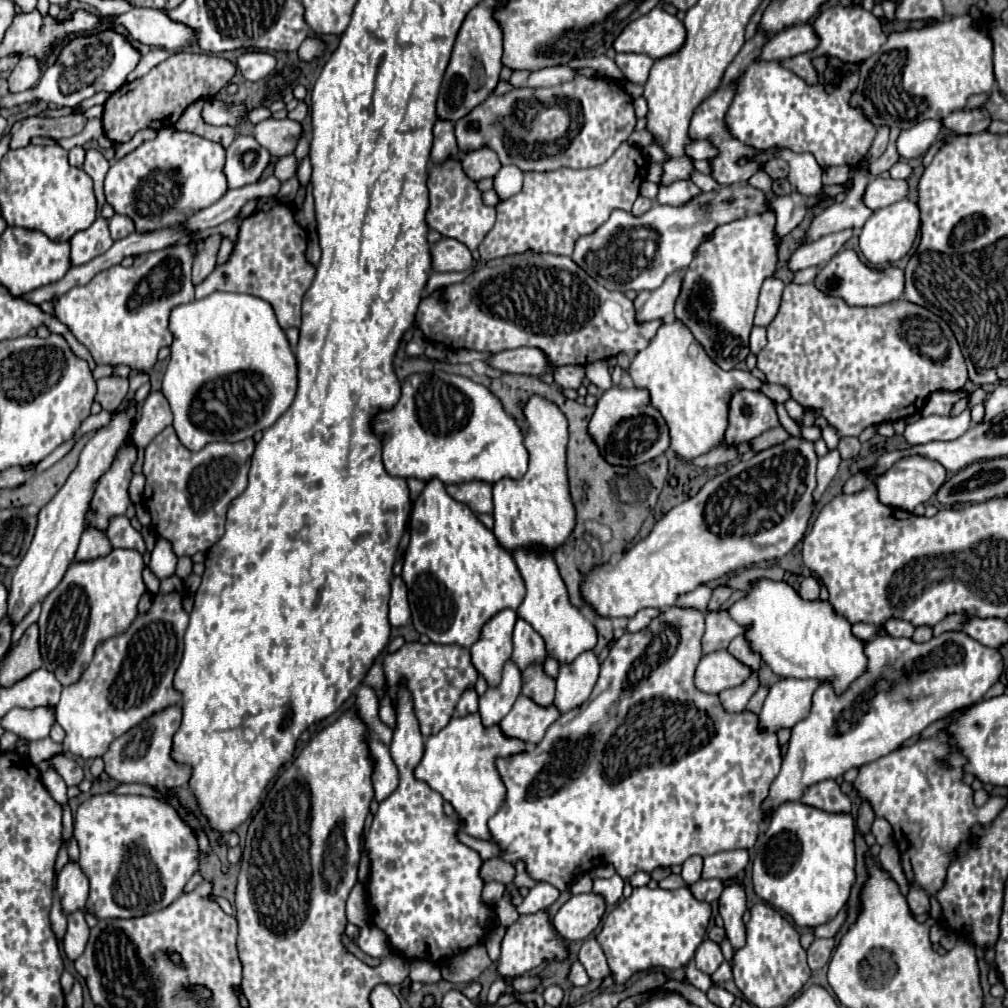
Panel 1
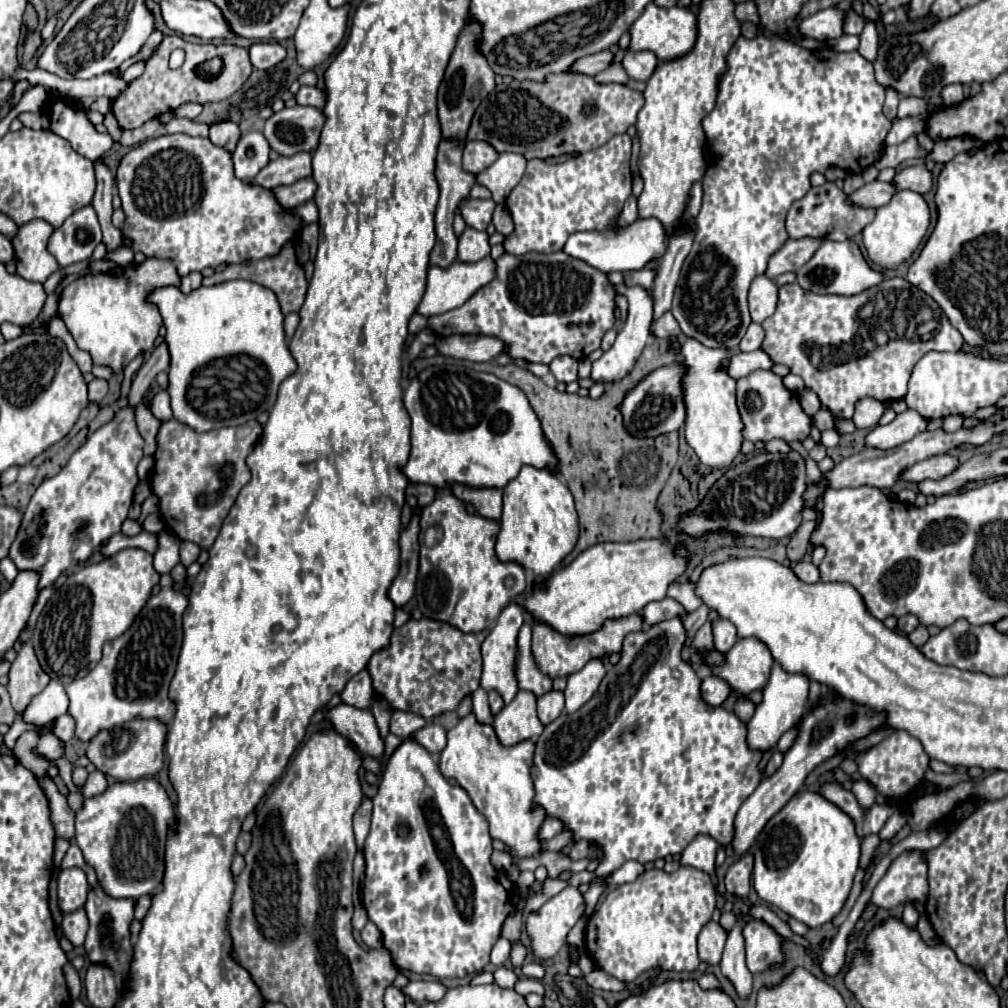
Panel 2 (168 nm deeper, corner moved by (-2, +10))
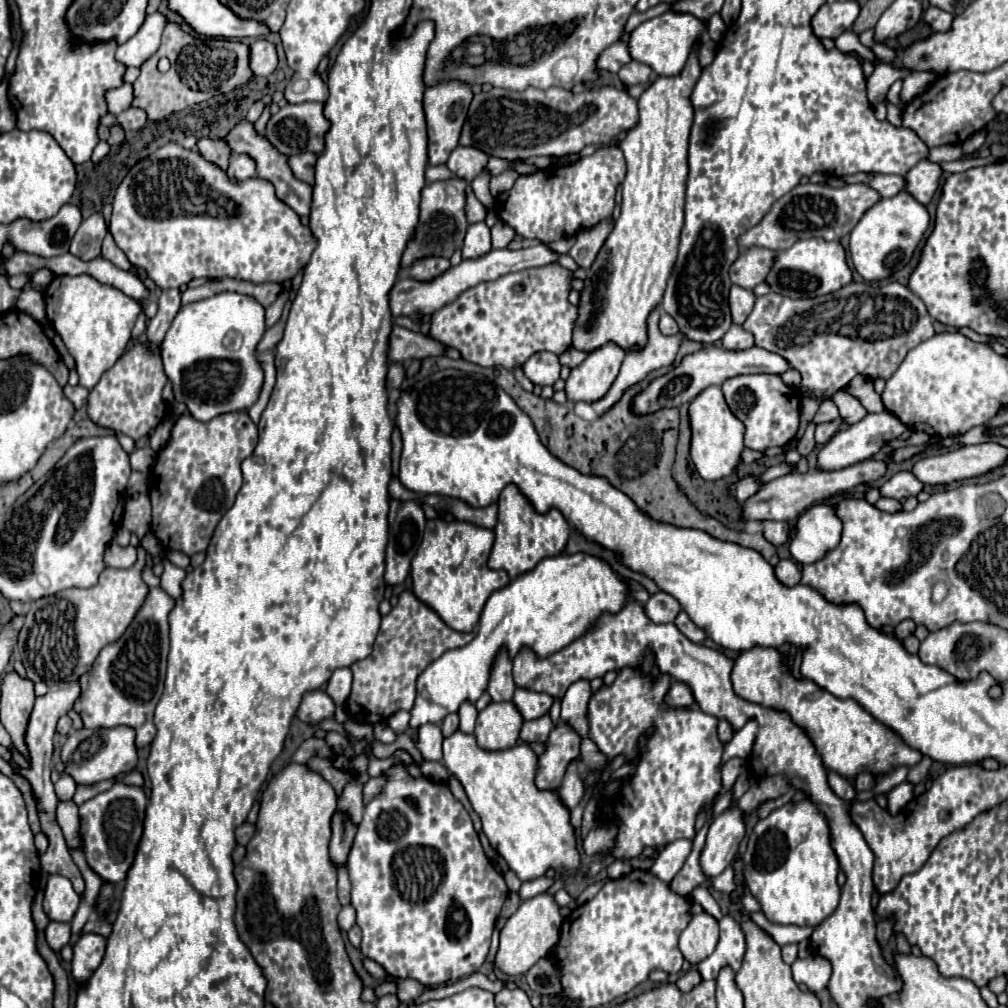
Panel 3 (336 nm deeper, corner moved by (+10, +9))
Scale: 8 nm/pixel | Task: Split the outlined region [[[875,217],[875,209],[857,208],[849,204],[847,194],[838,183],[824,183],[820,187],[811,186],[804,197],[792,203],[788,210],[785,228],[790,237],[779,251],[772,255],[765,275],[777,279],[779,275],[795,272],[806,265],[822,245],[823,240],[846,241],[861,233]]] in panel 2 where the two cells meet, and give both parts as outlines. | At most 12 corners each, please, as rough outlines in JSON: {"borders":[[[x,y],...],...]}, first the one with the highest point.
{"borders":[[[838,183],[811,186],[792,203],[790,239],[846,241],[875,209],[849,204]],[[788,239],[772,255],[765,275],[797,271],[814,257],[822,239]]]}

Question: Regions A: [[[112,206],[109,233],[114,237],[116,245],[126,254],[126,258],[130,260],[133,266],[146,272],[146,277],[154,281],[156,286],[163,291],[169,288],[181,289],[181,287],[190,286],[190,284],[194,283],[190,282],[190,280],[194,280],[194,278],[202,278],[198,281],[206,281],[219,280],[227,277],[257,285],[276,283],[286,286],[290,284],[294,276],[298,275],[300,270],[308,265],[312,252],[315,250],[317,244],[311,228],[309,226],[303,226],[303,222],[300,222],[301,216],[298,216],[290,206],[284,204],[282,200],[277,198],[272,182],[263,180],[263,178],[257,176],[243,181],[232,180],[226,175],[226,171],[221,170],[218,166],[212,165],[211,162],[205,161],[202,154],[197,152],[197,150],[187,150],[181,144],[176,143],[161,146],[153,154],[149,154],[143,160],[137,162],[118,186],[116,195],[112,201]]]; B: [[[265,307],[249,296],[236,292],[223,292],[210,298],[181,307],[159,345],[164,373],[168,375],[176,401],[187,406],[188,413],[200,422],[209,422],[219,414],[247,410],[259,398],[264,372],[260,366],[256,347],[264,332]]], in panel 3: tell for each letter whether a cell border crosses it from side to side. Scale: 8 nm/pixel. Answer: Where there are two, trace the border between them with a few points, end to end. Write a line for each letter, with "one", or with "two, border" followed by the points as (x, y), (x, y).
A: one
B: one

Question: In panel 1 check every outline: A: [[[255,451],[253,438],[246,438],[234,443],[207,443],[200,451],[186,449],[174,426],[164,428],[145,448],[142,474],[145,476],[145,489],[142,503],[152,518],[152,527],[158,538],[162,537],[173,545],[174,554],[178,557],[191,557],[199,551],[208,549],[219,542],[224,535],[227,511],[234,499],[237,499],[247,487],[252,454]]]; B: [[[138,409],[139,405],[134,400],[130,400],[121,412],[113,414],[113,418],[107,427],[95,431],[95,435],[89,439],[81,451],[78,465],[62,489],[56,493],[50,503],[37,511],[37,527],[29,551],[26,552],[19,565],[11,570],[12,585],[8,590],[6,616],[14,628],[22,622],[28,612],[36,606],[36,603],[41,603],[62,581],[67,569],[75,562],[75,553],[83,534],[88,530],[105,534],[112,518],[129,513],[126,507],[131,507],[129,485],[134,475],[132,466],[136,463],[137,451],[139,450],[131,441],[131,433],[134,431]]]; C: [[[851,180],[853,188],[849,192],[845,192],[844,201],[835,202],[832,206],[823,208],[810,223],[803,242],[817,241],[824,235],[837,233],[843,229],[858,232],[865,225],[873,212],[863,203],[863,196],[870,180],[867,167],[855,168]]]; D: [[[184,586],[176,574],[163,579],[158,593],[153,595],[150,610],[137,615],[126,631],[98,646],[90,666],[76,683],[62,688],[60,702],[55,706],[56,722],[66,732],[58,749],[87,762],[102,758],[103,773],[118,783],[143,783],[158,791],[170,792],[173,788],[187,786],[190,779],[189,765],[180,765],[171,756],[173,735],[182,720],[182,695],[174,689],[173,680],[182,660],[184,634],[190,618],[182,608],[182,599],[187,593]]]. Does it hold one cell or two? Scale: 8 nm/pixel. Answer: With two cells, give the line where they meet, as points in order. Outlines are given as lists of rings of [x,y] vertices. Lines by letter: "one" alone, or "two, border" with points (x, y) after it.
A: one
B: two, border (134, 422), (115, 451), (113, 460), (96, 481), (85, 512), (85, 531)
C: one
D: two, border (180, 706), (168, 706), (147, 716), (138, 724), (117, 736), (108, 745), (101, 757)

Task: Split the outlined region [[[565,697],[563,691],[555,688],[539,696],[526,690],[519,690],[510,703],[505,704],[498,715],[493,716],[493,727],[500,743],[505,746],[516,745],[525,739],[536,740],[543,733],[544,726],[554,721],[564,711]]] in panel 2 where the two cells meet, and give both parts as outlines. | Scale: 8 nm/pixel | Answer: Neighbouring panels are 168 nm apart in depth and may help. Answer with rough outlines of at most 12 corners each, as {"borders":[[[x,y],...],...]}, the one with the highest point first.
{"borders":[[[563,691],[537,696],[537,715],[544,726],[563,713]],[[519,690],[493,716],[500,743],[536,740],[544,730],[537,696]]]}

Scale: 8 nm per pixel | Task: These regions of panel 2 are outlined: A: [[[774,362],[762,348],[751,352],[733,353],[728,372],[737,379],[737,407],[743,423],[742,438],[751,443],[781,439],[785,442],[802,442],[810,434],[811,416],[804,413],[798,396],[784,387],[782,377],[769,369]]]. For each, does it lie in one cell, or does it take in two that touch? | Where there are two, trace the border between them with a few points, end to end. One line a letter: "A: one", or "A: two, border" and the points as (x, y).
A: two, border (768, 370), (757, 369), (741, 376), (737, 380)

